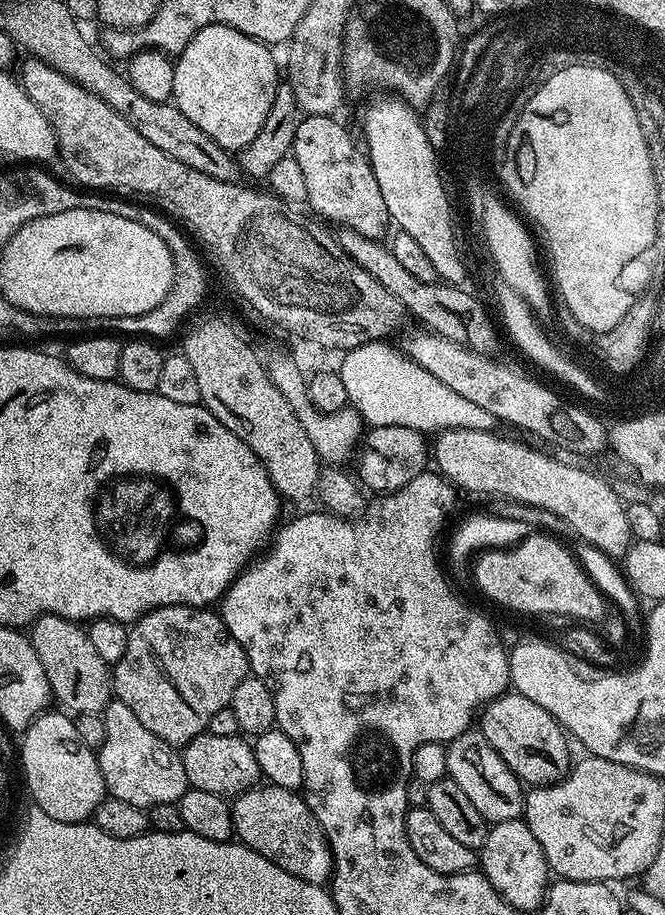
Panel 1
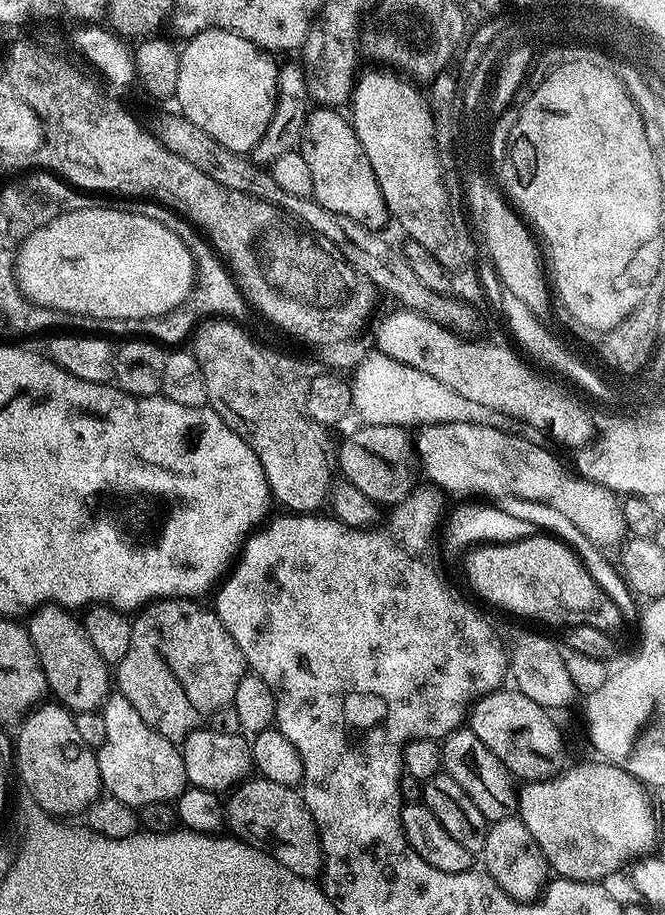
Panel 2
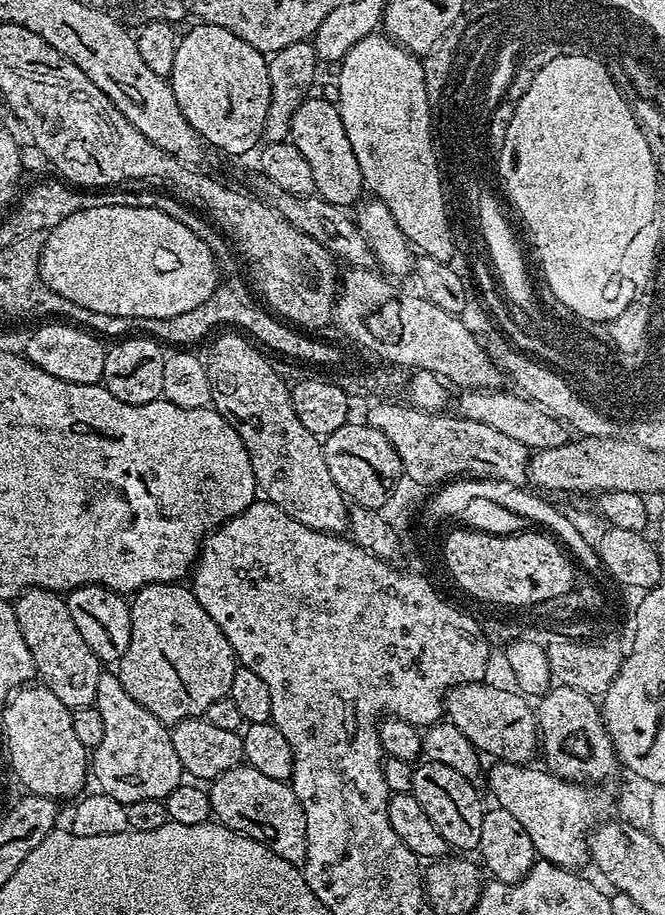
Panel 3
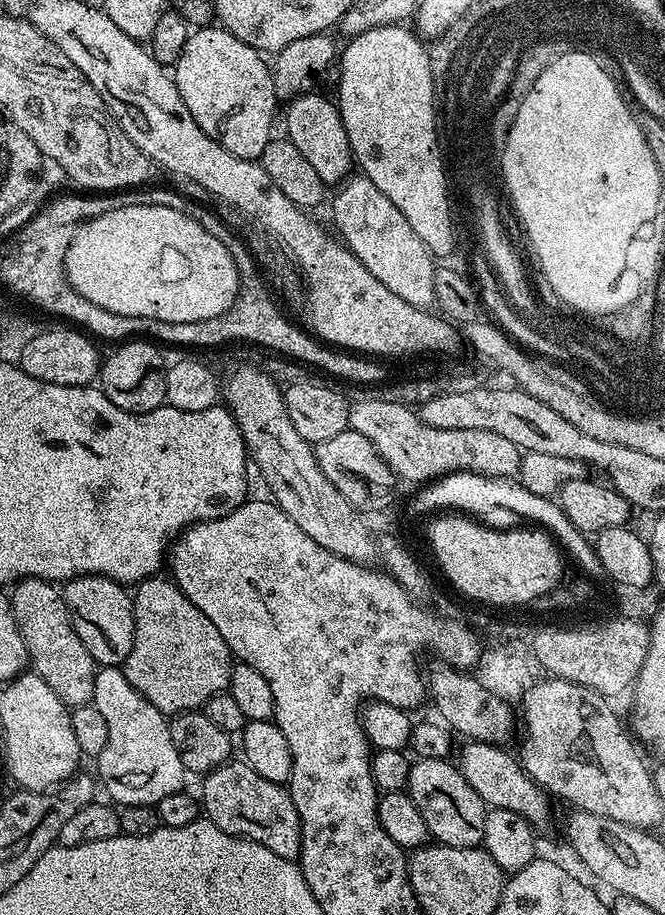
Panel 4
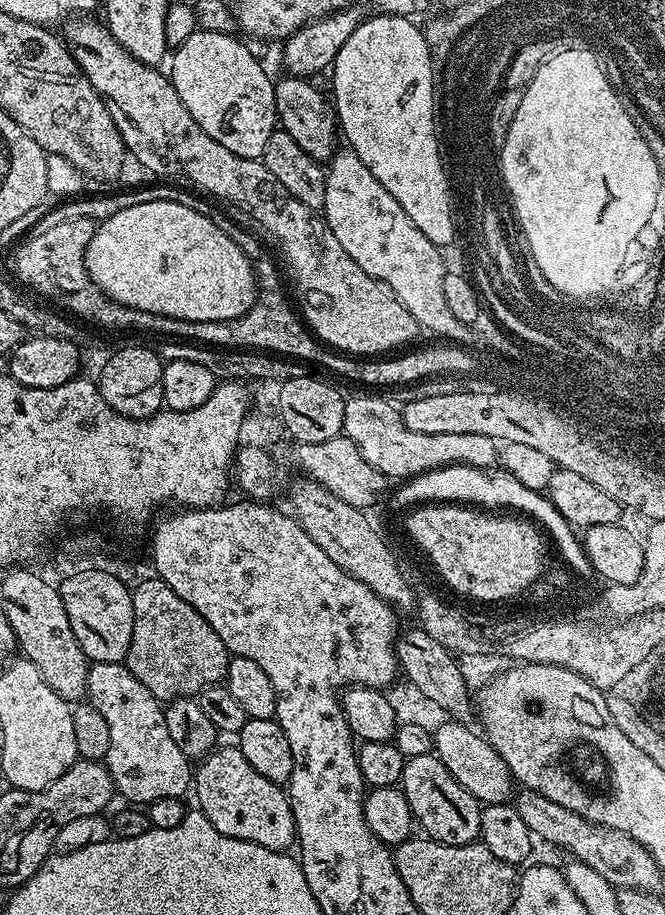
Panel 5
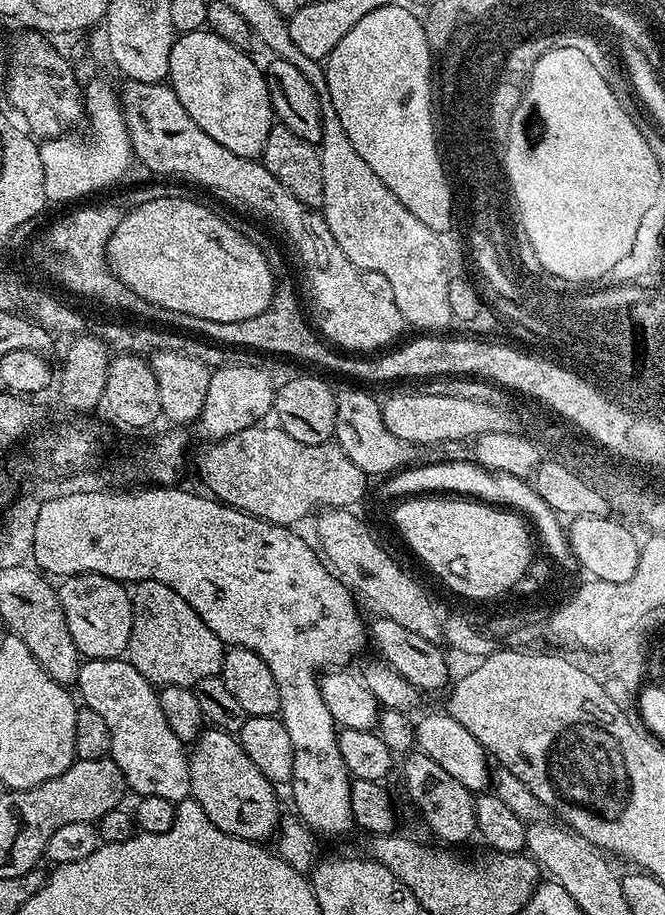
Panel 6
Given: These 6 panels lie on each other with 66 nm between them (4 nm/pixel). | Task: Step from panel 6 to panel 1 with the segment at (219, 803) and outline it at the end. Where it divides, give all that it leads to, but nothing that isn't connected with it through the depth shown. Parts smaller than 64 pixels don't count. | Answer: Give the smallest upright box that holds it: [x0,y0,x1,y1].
[230,782,334,885]

